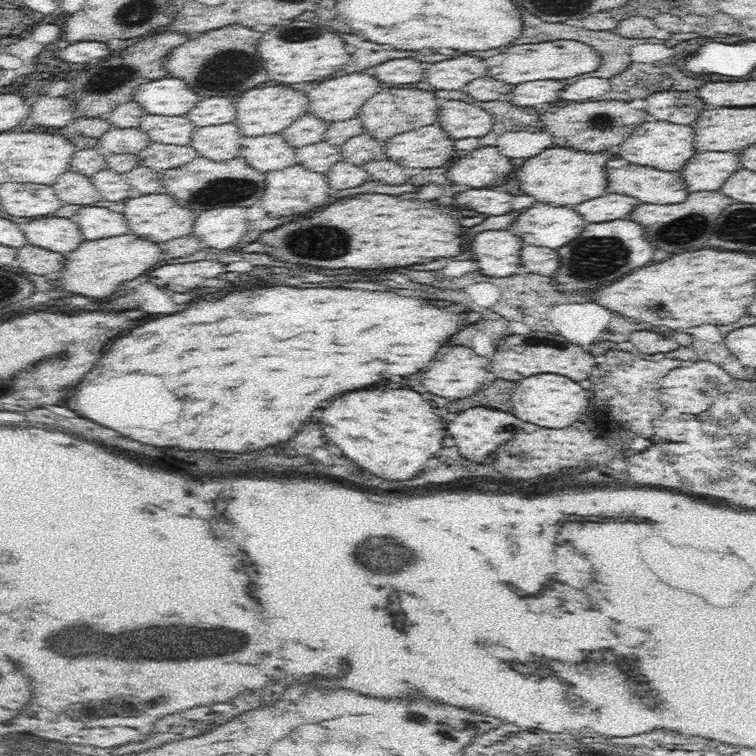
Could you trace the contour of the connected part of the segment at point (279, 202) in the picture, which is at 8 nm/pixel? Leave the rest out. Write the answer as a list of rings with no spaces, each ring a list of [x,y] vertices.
[[[294,164],[285,169],[274,170],[265,173],[266,188],[260,200],[261,206],[271,216],[290,216],[290,214],[302,214],[310,210],[318,210],[330,204],[330,188],[327,175],[314,172],[304,166]]]

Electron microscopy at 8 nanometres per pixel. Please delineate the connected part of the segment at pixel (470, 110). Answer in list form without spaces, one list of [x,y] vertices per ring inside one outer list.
[[[462,100],[440,101],[440,116],[437,123],[448,133],[450,138],[481,138],[492,130],[495,120],[484,109]]]

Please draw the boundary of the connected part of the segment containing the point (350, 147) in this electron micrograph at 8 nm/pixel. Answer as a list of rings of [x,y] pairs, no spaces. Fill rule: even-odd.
[[[360,133],[349,138],[341,147],[342,158],[350,164],[365,165],[374,158],[381,158],[384,142],[376,140],[368,133]]]

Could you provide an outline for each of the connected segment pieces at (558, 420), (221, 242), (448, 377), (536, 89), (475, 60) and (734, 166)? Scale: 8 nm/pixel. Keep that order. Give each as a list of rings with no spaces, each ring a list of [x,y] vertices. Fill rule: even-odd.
[[[540,373],[518,381],[513,390],[512,413],[522,422],[531,422],[544,428],[566,428],[576,422],[592,401],[588,390],[580,387],[575,380],[554,373]]]
[[[246,206],[212,208],[197,214],[193,224],[194,234],[206,247],[224,250],[232,248],[247,234],[248,220]]]
[[[454,346],[452,352],[424,372],[422,382],[428,392],[444,396],[450,402],[466,398],[482,390],[488,382],[486,373],[490,371],[489,362],[471,347]]]
[[[533,80],[513,85],[507,102],[516,107],[536,107],[539,104],[551,103],[561,99],[561,90],[568,85],[563,80]]]
[[[466,54],[432,64],[424,71],[424,80],[438,90],[462,90],[474,79],[488,75],[489,67],[480,58]]]
[[[698,151],[681,168],[689,193],[719,190],[734,172],[742,169],[740,152]]]

